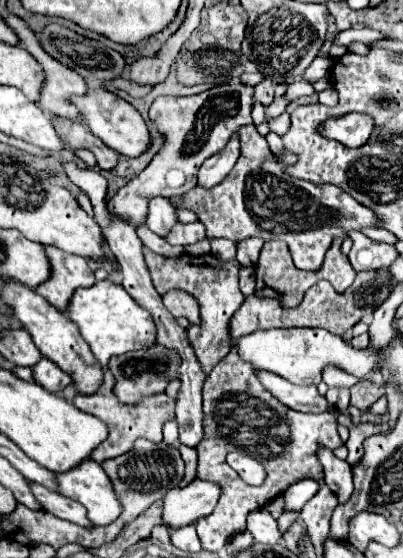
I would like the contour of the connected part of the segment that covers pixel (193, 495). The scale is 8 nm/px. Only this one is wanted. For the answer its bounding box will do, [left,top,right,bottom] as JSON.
[164,480,220,526]

